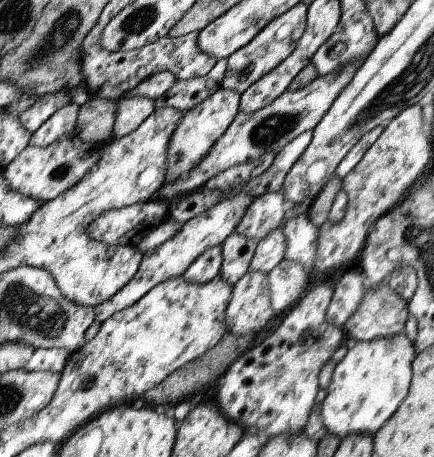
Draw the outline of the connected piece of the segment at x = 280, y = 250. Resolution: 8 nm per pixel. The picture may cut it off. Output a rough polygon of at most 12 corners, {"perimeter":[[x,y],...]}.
{"perimeter":[[274,229],[258,244],[250,270],[269,273],[284,260],[286,237]]}

